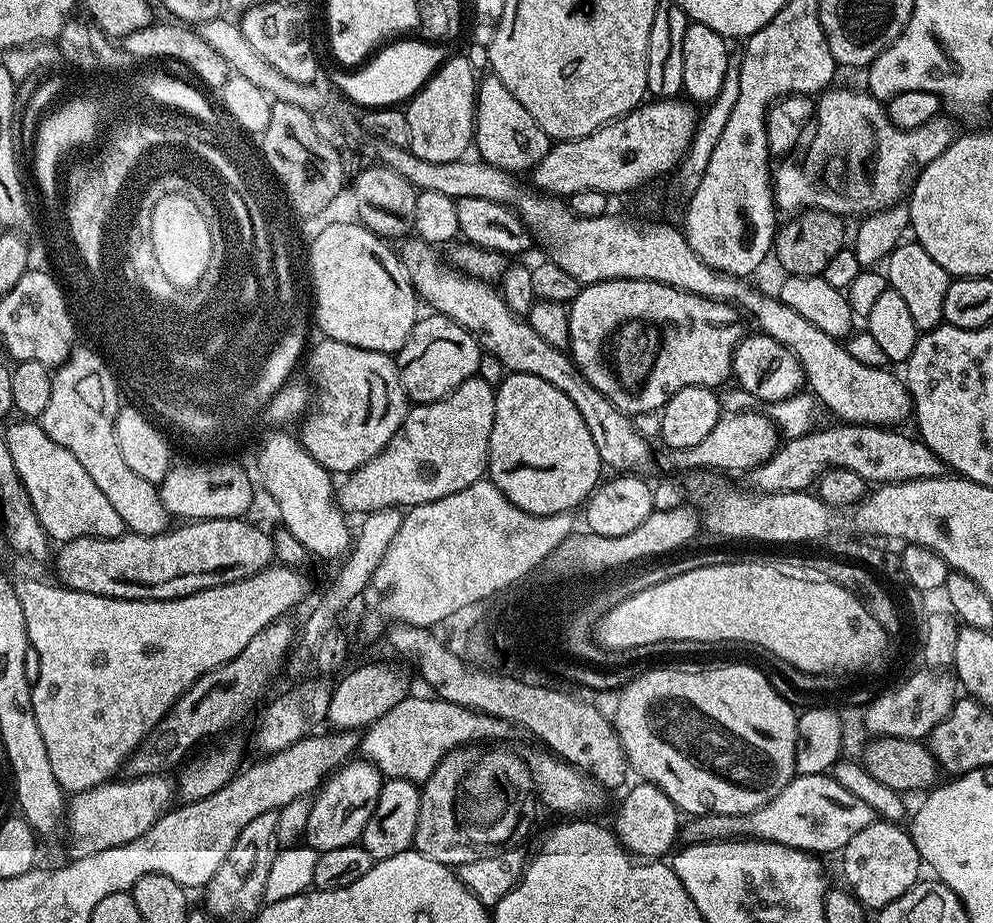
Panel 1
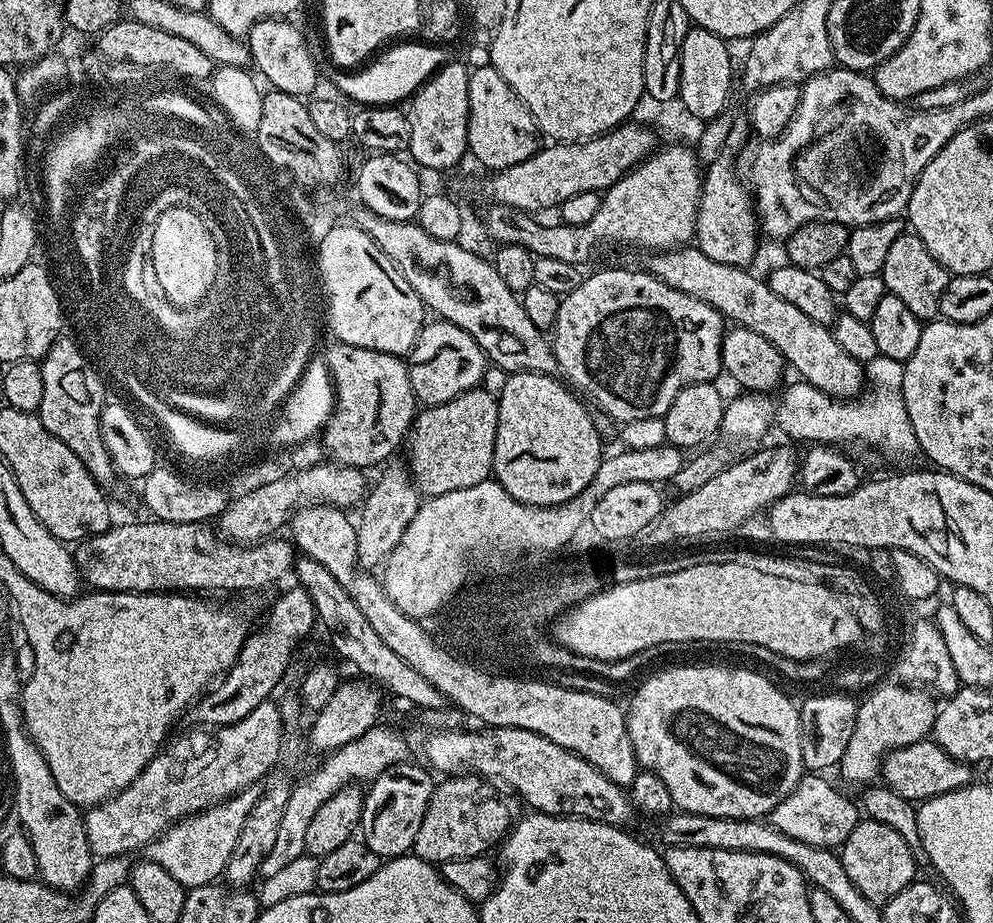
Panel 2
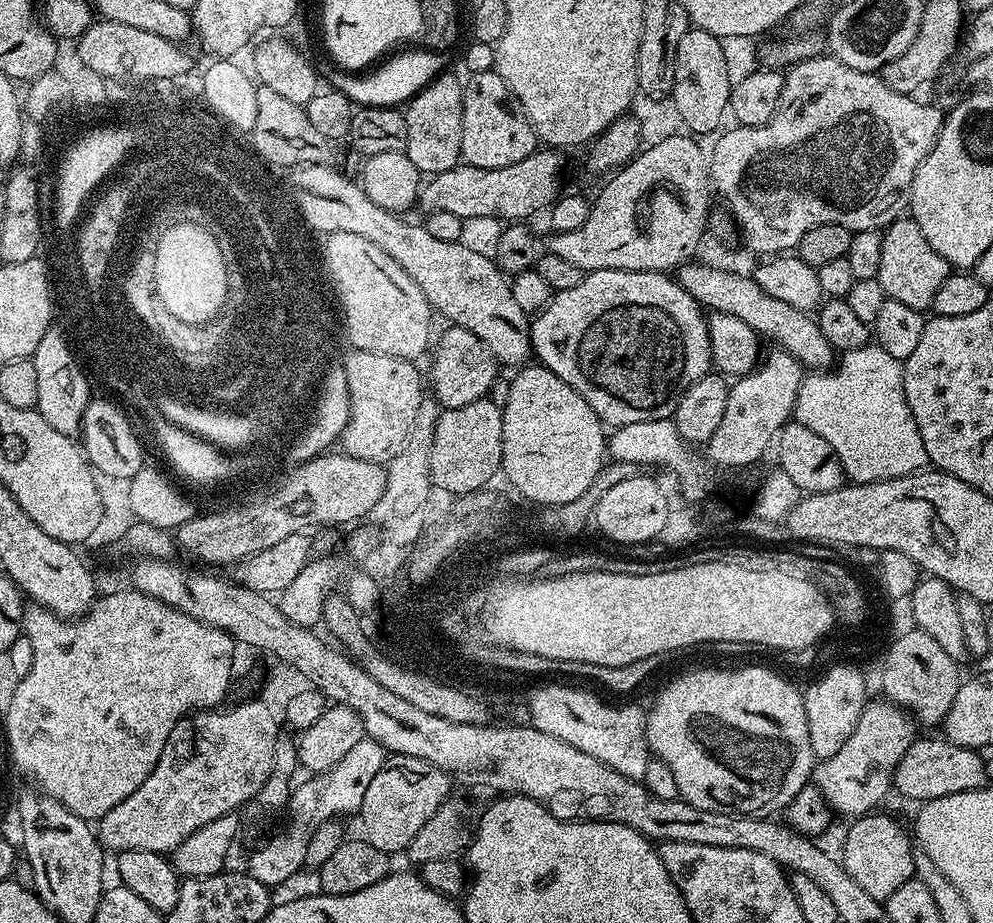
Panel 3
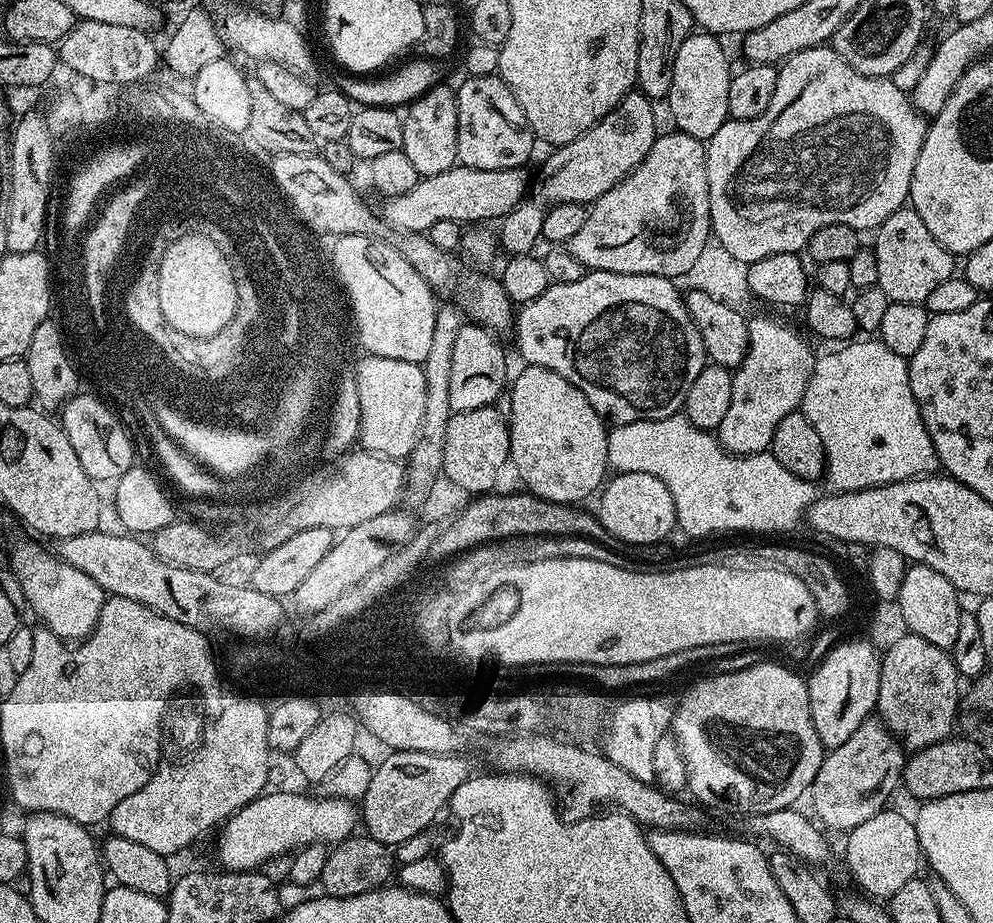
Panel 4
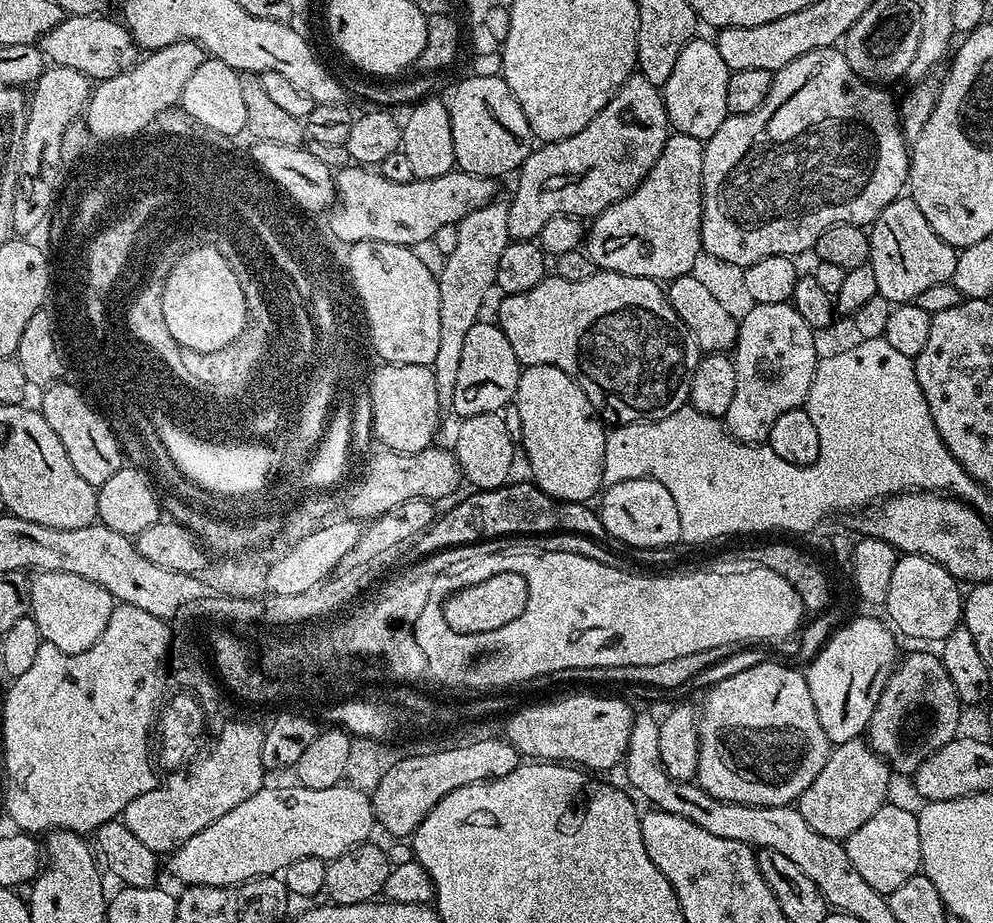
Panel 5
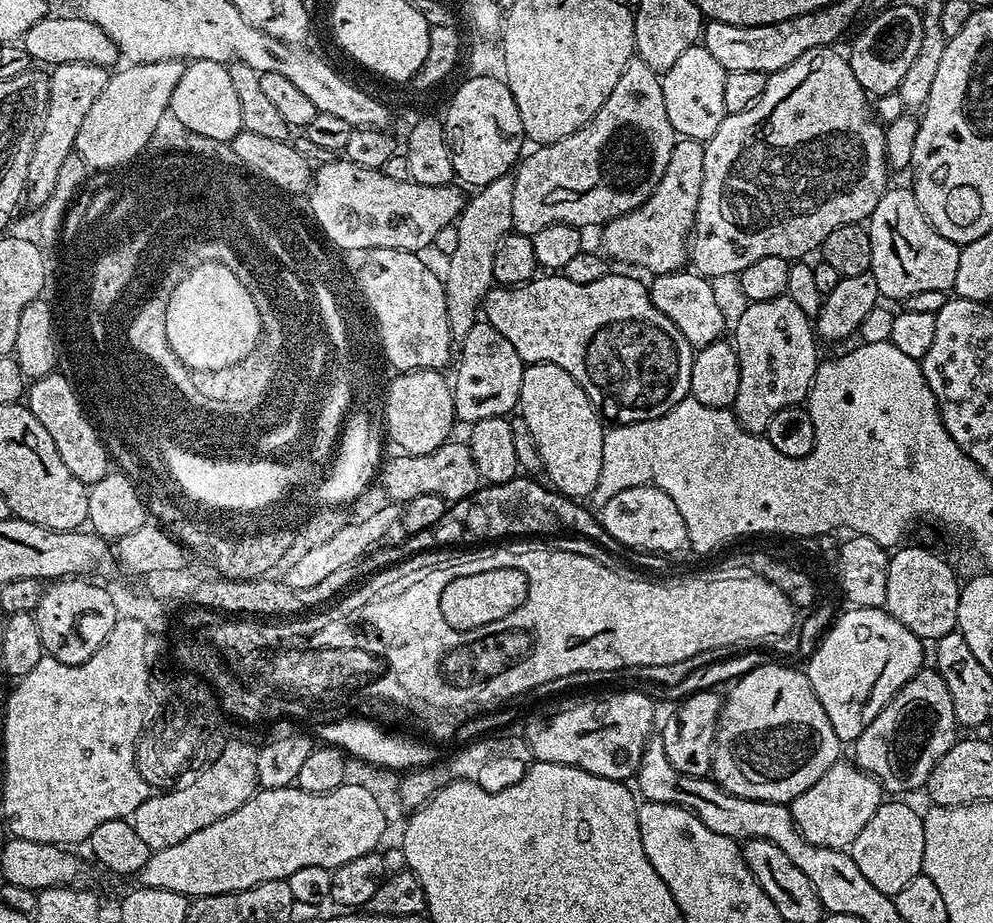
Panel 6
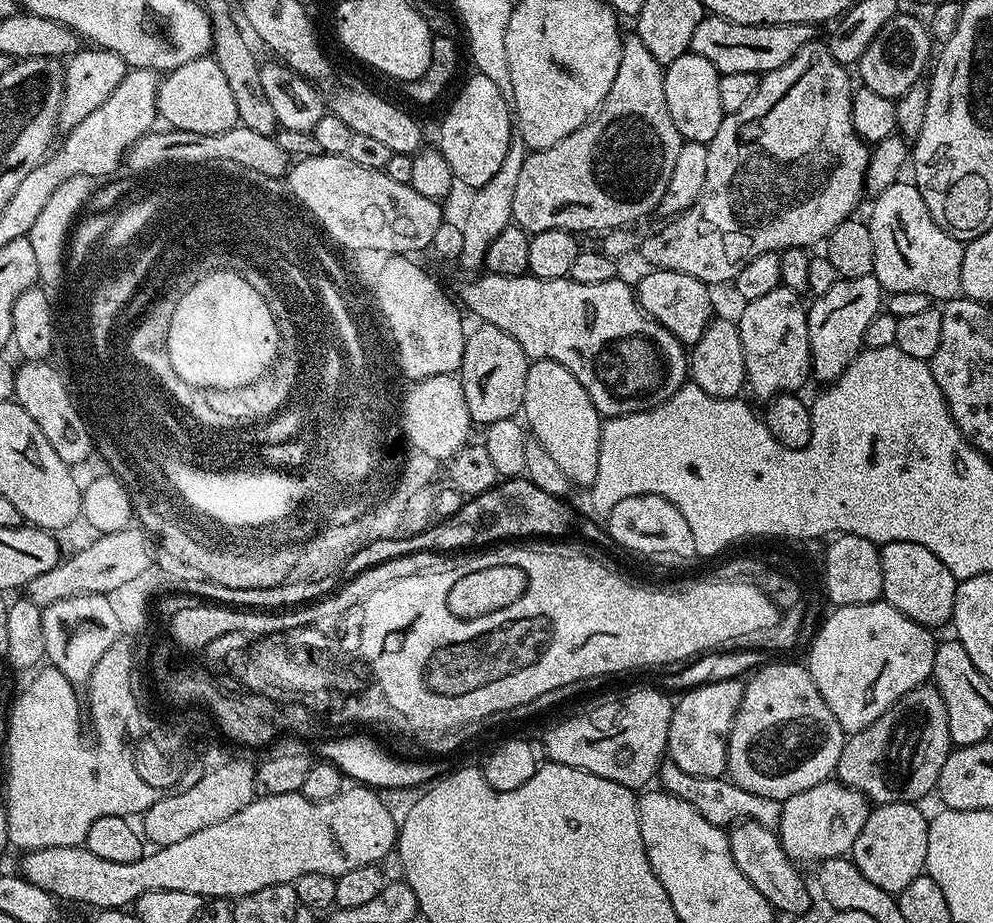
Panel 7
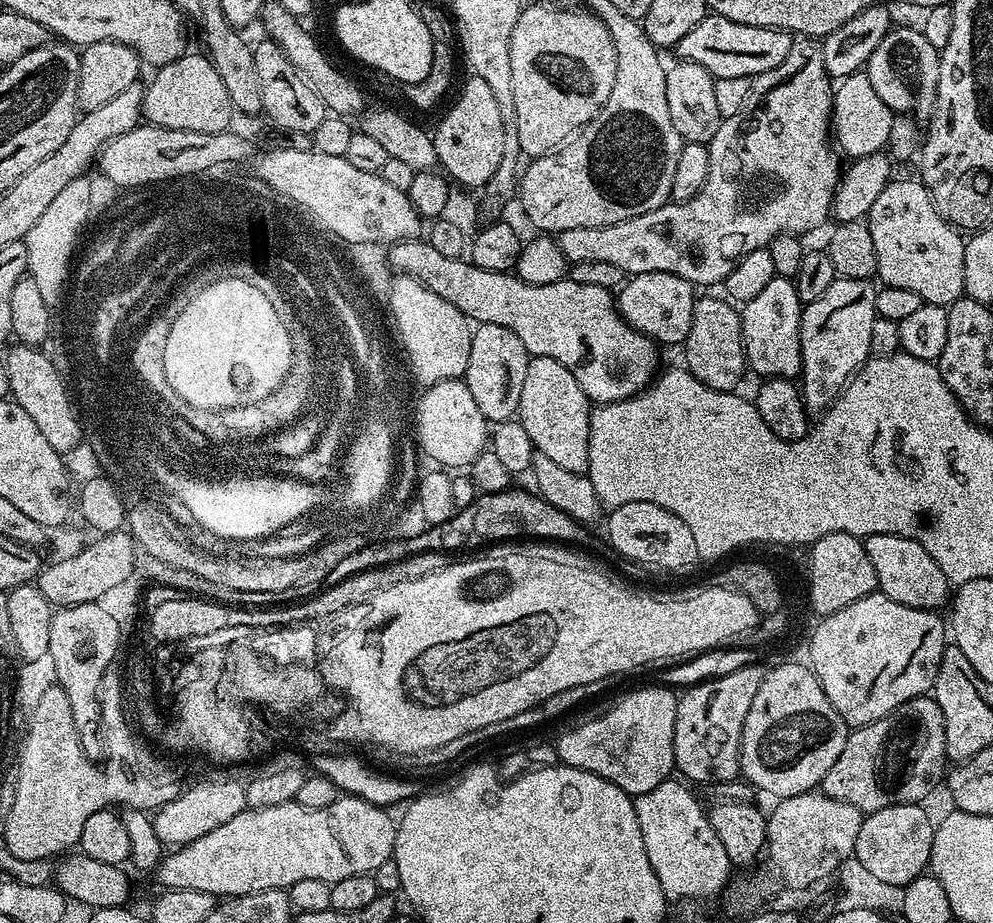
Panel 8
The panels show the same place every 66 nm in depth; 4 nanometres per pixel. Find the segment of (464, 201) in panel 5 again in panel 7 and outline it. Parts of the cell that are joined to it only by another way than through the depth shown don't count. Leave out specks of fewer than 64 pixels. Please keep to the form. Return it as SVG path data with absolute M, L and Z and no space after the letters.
M315 154L291 165L286 173L288 188L305 198L309 205L309 214L316 212L312 220L324 227L324 232L336 244L344 248L353 248L356 252L384 252L383 254L416 254L431 249L434 230L442 222L441 205L437 201L418 194L411 184L394 182L390 174L382 170L366 170L366 166L358 166L358 162L350 162L347 154L329 156Z

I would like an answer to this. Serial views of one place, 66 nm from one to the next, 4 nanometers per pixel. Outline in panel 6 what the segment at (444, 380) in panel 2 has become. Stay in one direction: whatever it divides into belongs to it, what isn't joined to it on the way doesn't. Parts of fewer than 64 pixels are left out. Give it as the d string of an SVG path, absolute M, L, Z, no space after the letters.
M477 322L459 345L455 364L456 380L452 384L452 397L456 403L457 421L465 420L465 425L471 426L486 418L507 417L517 411L526 365L522 358L518 358L518 350L514 350L514 346L510 346L510 342L506 342L494 326Z

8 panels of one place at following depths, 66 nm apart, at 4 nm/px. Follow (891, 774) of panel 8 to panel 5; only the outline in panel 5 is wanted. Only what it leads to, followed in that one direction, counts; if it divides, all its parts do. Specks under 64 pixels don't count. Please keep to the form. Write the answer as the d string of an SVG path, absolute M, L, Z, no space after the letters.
M912 652L893 668L878 706L866 729L866 739L876 755L881 756L893 773L911 777L946 742L955 740L960 728L962 705L946 666L932 652Z

